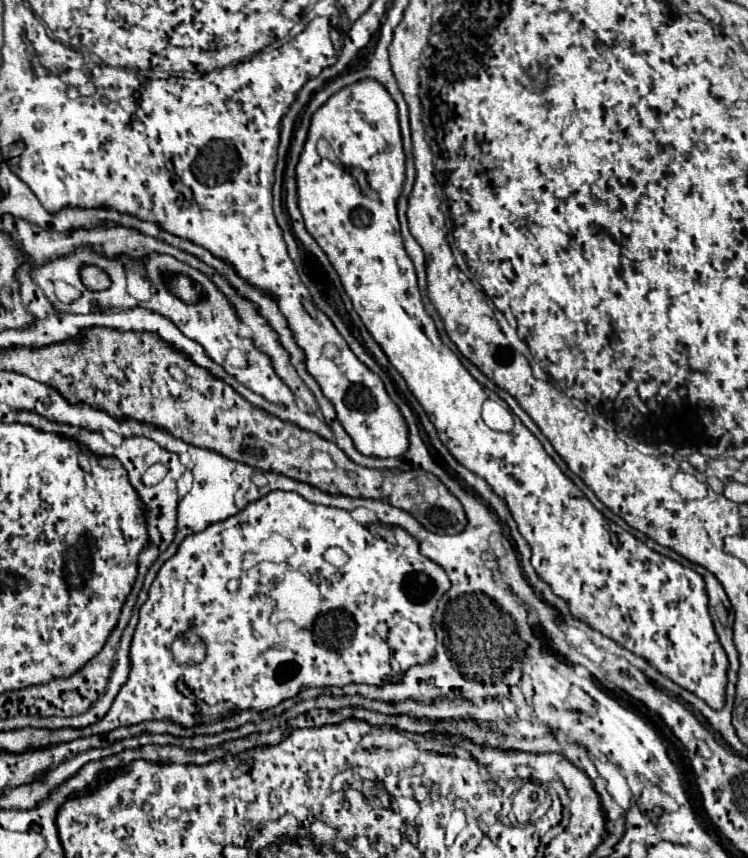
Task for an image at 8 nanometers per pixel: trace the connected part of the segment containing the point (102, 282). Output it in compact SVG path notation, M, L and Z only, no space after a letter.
M82 265L80 267L80 279L90 291L104 291L110 287L110 277L102 267L96 265Z

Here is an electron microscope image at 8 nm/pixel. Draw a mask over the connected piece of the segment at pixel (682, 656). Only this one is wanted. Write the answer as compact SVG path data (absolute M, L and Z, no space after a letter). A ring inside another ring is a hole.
M374 79L358 81L332 95L314 113L304 151L296 165L298 207L302 211L306 229L328 255L332 267L340 275L346 295L352 299L354 311L360 315L362 323L382 347L396 371L406 379L408 389L424 407L442 443L450 449L458 463L486 479L494 493L506 501L514 521L518 523L518 531L532 547L532 567L546 583L550 583L558 597L570 603L570 613L576 619L586 621L590 627L614 639L618 645L644 657L662 675L674 679L674 683L704 699L712 709L722 709L728 657L718 641L708 613L708 595L702 577L690 567L682 567L670 557L648 549L634 535L608 521L560 471L560 467L544 451L542 443L518 417L514 419L514 429L510 433L496 433L482 421L480 409L486 399L494 399L502 405L506 403L494 391L484 389L464 369L460 359L442 343L434 321L422 307L414 265L404 251L396 215L396 203L398 195L402 193L404 179L404 151L398 127L398 109L384 85ZM320 139L330 143L336 155L334 161L324 159L318 153L316 143ZM354 169L364 171L368 187L376 193L374 199L360 191L352 175Z

